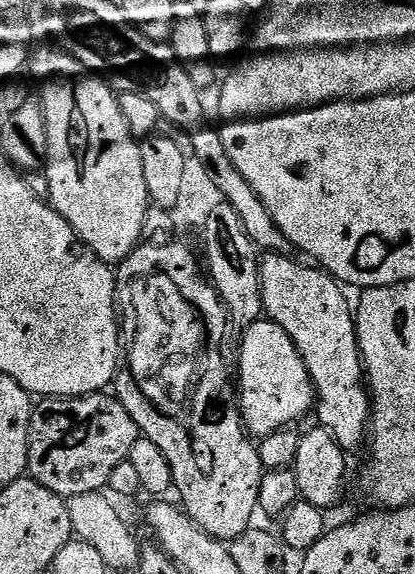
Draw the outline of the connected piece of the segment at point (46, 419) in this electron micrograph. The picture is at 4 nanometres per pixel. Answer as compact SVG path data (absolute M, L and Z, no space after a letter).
M84 398L47 399L34 406L31 414L29 447L27 448L27 467L30 476L49 491L64 499L83 499L95 495L99 488L108 484L117 465L128 460L133 451L133 443L141 440L139 425L131 418L131 413L119 401L103 401L95 413L83 417Z

